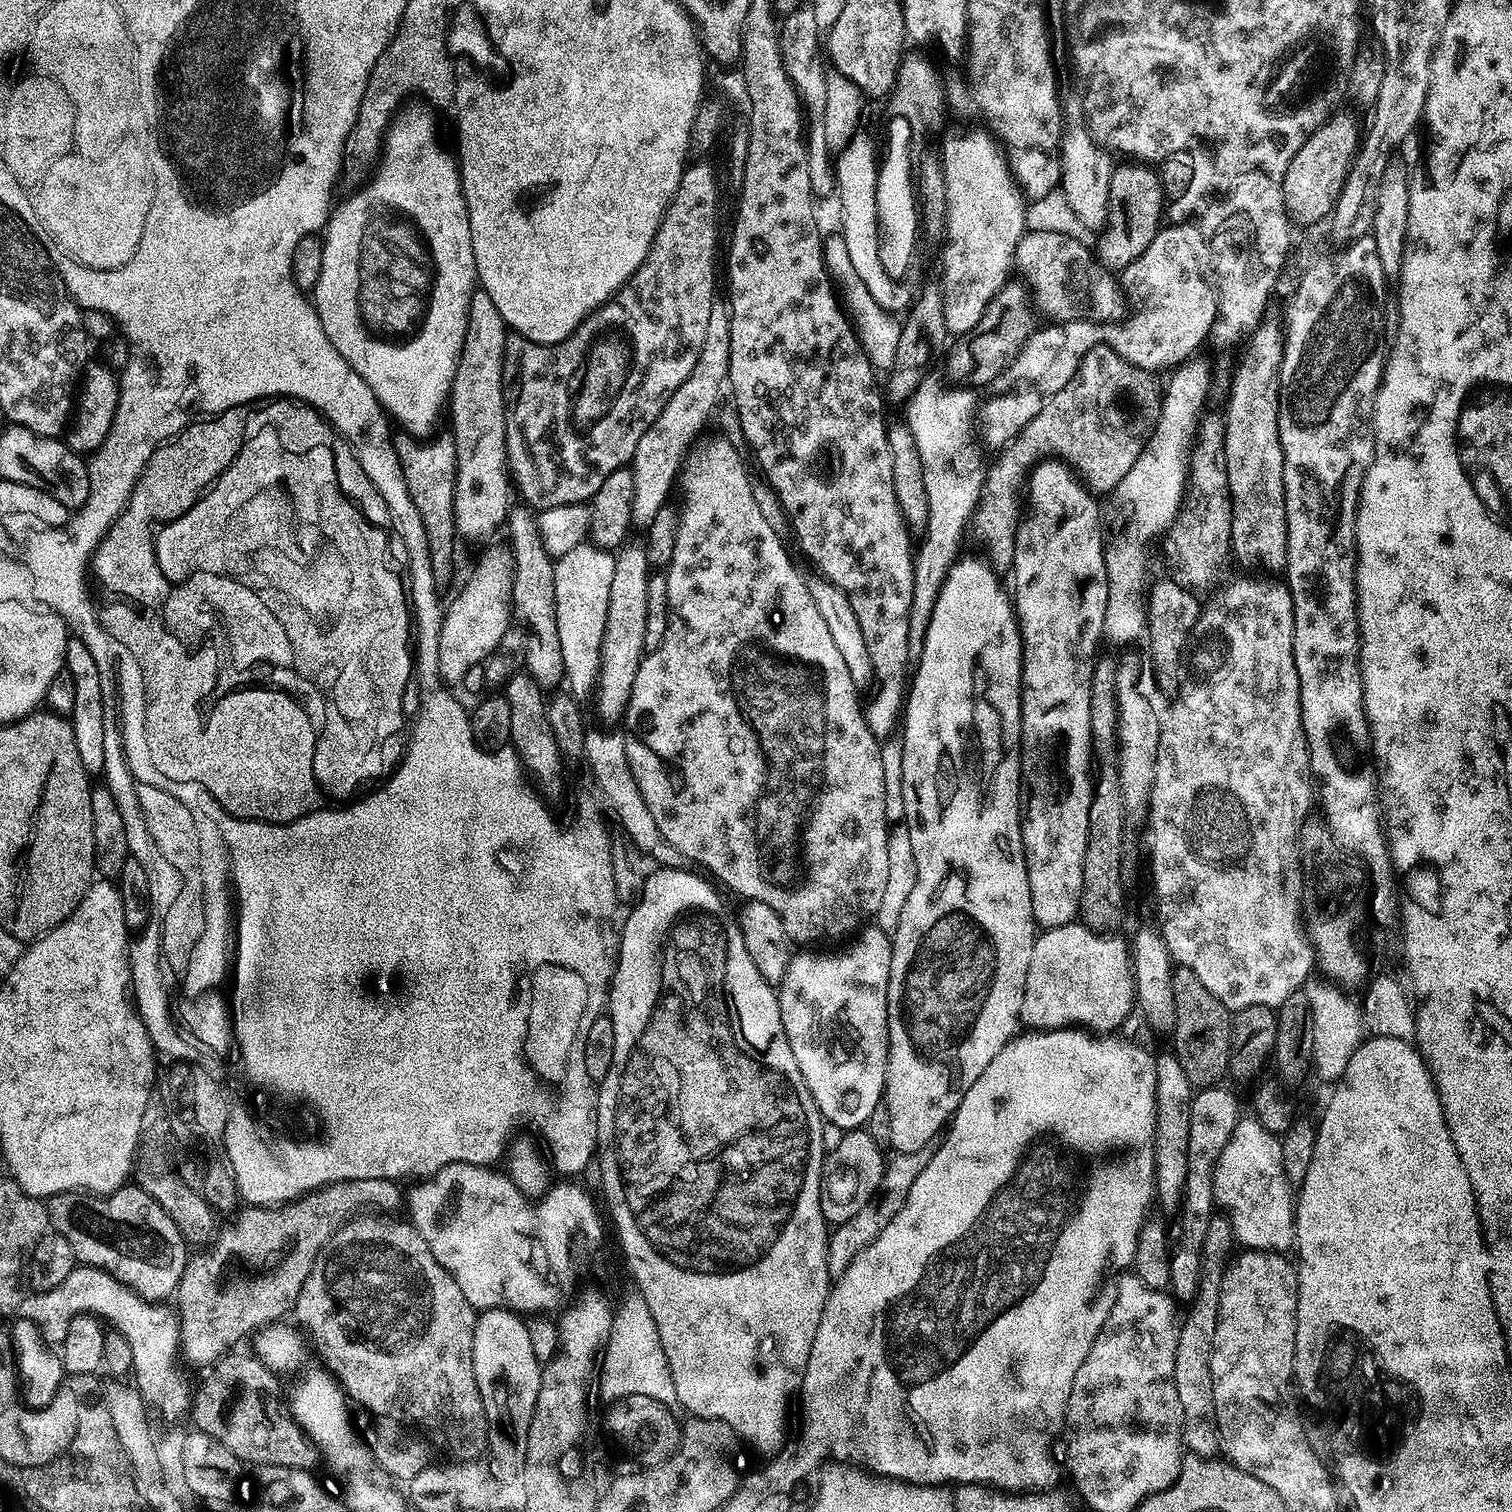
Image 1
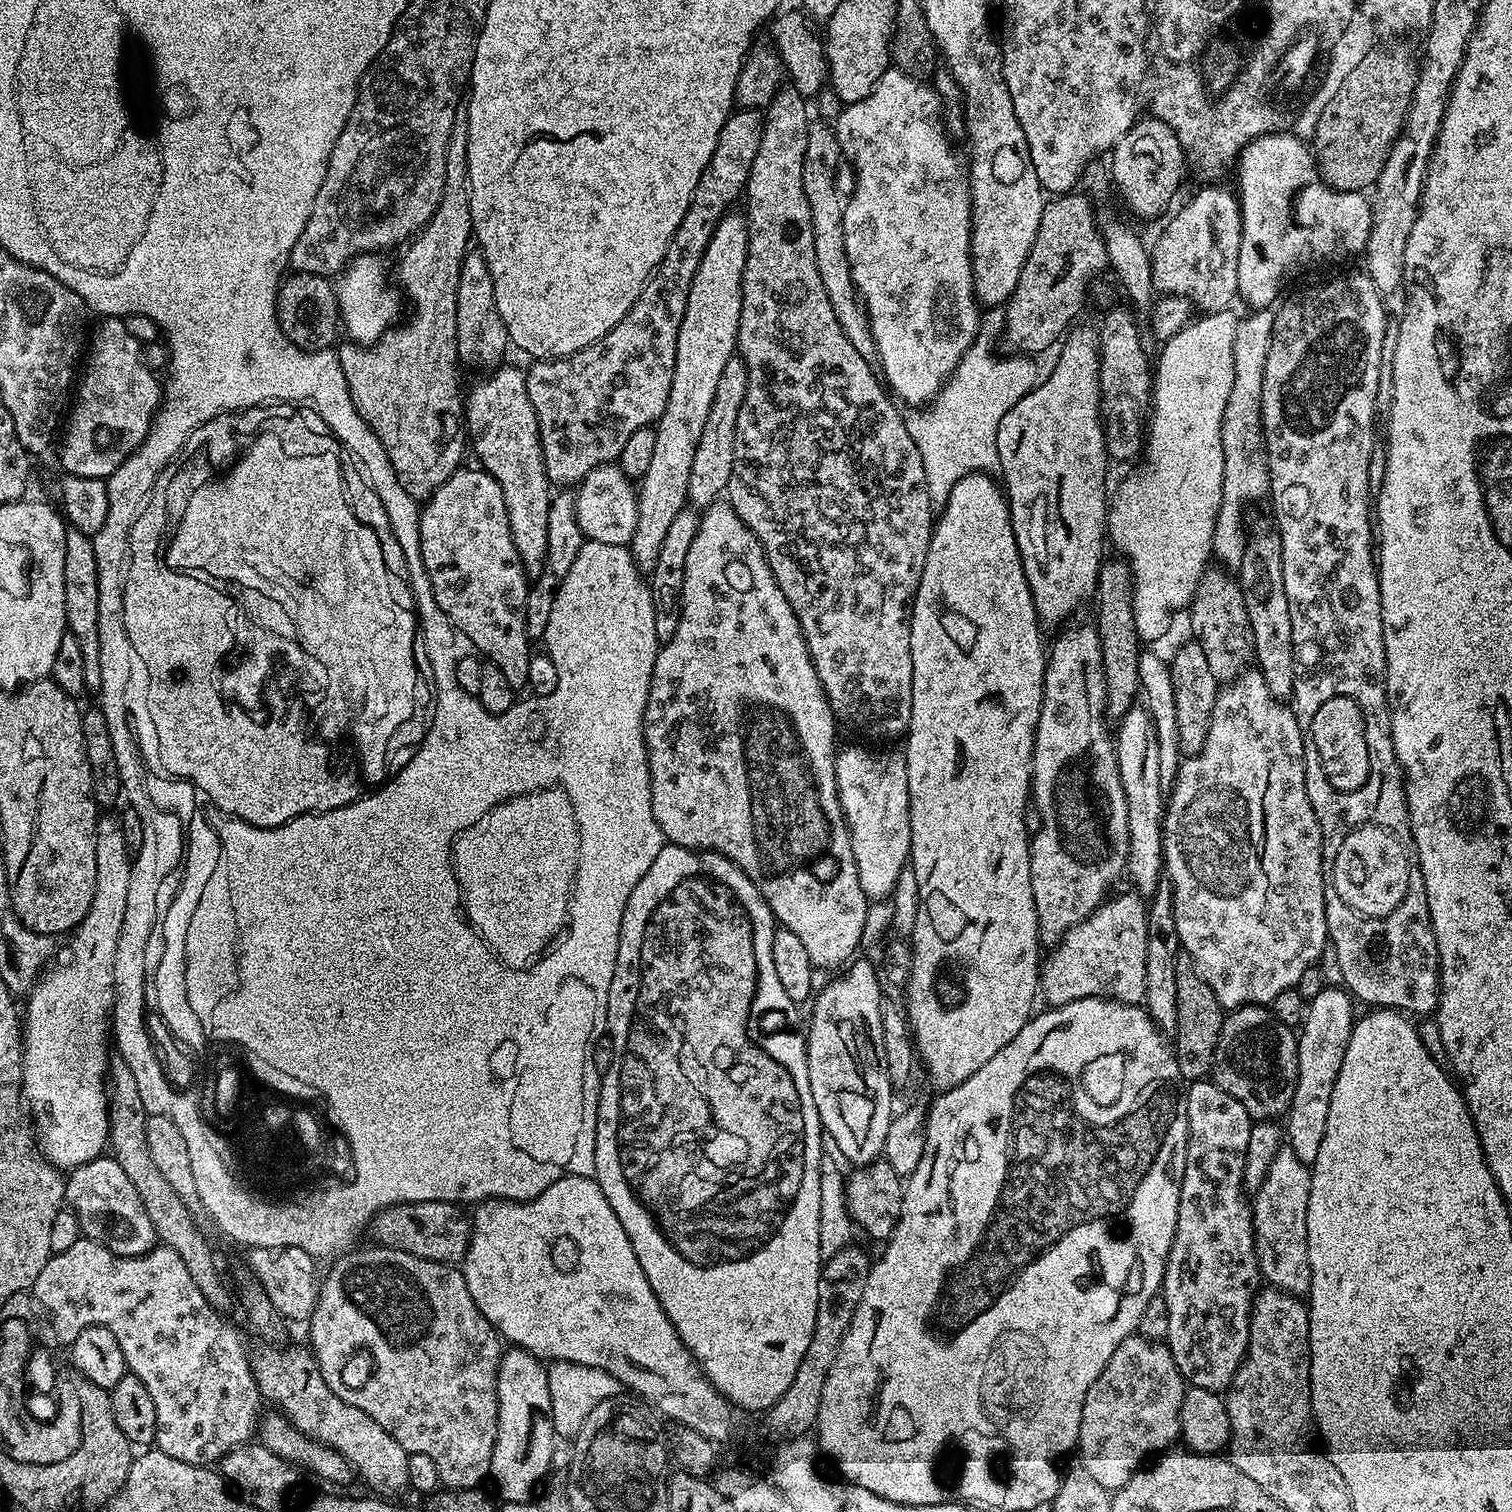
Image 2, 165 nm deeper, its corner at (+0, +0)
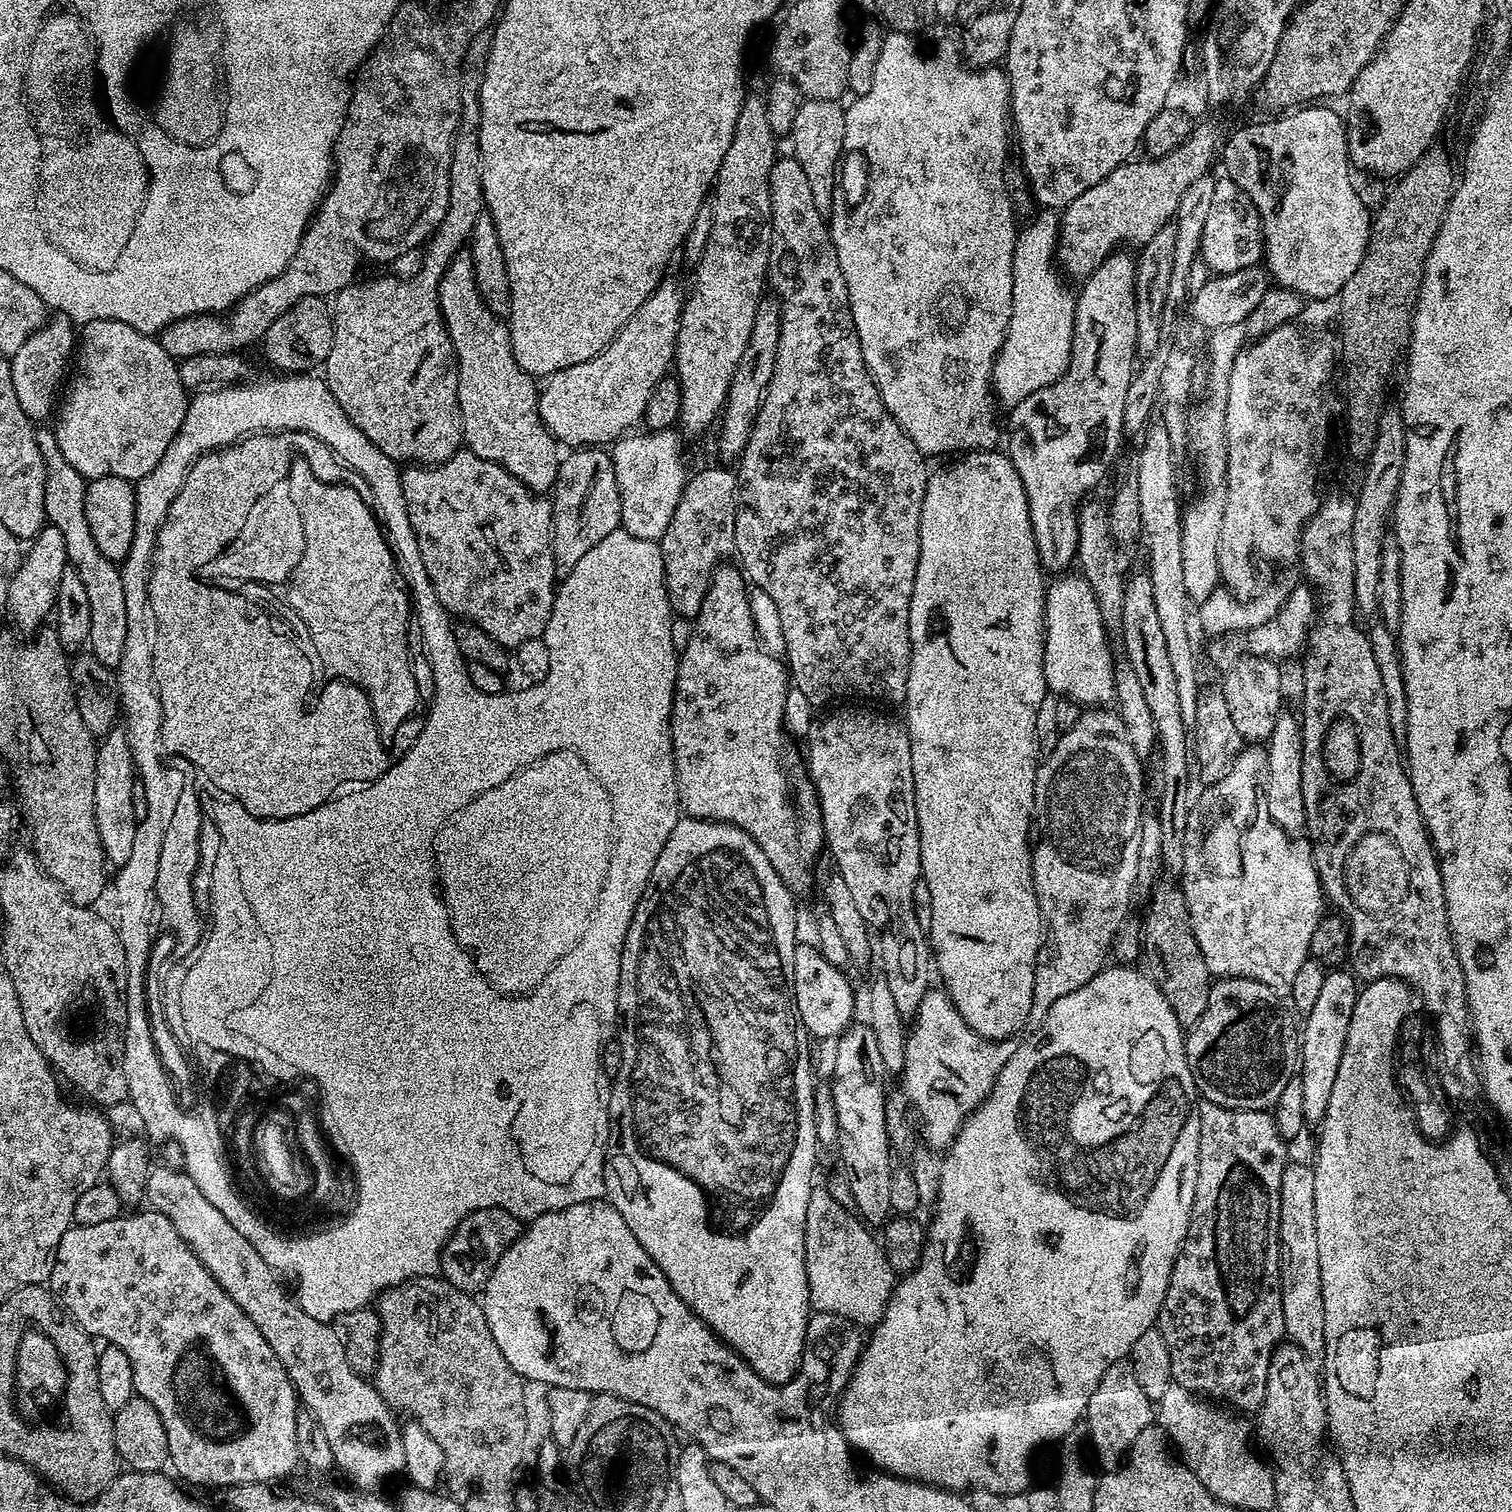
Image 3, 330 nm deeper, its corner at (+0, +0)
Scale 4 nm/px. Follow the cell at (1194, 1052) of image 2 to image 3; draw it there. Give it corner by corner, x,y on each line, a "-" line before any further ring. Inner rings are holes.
1161,878
1152,885
1147,900
1142,960
1148,963
1147,975
1162,990
1166,1002
1170,1002
1170,1010
1174,1010
1174,1018
1178,1018
1181,1029
1187,1030
1204,1016
1214,977
1206,966
1206,958
1202,958
1202,950
1198,950
1198,938
1194,938
1183,887
1175,879

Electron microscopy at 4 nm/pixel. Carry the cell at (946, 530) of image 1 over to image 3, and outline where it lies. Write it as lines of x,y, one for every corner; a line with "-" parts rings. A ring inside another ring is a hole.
1040,210
1037,213
1025,228
1023,225
1016,237
1010,326
992,371
995,399
1003,407
1005,404
1008,410
1022,402
1022,398
1034,394
1034,390
1042,390
1062,378
1072,357
1076,292
1067,284
1069,281
1062,275
1056,259
1060,217
1052,210

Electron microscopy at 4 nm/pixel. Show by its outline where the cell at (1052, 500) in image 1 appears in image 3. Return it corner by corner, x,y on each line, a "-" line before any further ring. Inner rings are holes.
1117,250
1094,270
1094,274
1083,277
1081,288
1076,292
1076,309
1074,310
1074,338
1072,339
1072,357
1068,363
1068,368
1064,371
1064,376
1058,378
1050,386
1042,390
1034,390
1022,402
1015,404
1010,410
1012,416
1012,433
1007,433
1006,444
1008,448
1006,454
1014,462
1014,470
1018,470
1018,478
1022,478
1022,486
1026,486
1026,498
1030,506
1030,520
1034,530
1034,542
1038,546
1040,555
1040,566
1048,574
1060,574
1073,567
1076,559
1076,543
1078,542
1078,526
1076,525
1076,514
1082,501
1089,495
1091,488
1096,488
1100,484
1100,479
1112,468
1112,463
1116,460
1116,455
1120,452
1120,443
1125,443
1123,434
1123,407
1125,405
1126,392
1130,387
1134,375
1134,362
1138,353
1136,350
1136,339
1138,338
1138,320
1136,318
1136,262
1133,253
1128,250

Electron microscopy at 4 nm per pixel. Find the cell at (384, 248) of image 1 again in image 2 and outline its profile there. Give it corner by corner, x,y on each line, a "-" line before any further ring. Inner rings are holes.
365,254
356,257
339,277
340,284
338,280
335,285
336,301
340,307
340,323
343,331
345,333
348,331
347,339
357,344
367,346
376,343
382,338
384,332
401,319
402,296
390,279
390,268
384,265
384,258
380,254

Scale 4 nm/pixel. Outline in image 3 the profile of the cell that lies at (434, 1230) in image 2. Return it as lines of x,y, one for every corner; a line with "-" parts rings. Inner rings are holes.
474,1210
466,1218
462,1218
460,1225
448,1235
444,1249
440,1251
439,1275
458,1290
469,1294
479,1293
490,1278
494,1266
498,1266
498,1258
506,1254
506,1250
518,1239
521,1231
520,1219
506,1210

